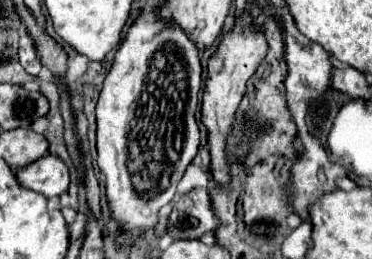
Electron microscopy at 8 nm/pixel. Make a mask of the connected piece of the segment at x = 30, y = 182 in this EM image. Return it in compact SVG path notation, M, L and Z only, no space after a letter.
M46 153L40 161L34 161L26 165L24 169L20 169L18 181L26 189L42 193L44 197L52 199L52 197L62 195L68 189L70 171L60 157Z

